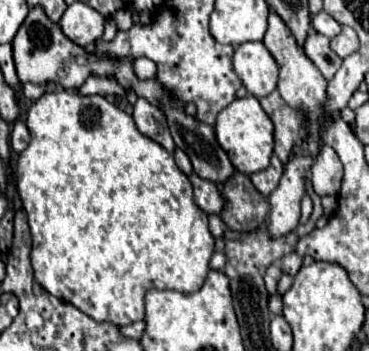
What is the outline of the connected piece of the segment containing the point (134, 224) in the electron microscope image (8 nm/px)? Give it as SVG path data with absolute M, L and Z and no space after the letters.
M54 90L54 92L44 92L42 98L38 98L28 114L26 114L26 124L32 134L32 140L28 148L18 156L16 162L16 188L18 196L22 200L22 208L28 214L28 224L32 232L32 268L36 282L50 292L52 296L74 304L78 310L86 312L88 316L96 318L98 322L112 322L116 326L126 326L138 320L144 320L144 294L150 288L158 290L176 290L182 294L196 292L208 274L208 262L214 252L214 236L208 228L208 214L196 206L192 200L192 184L186 174L182 174L174 162L174 156L168 154L158 142L152 142L148 136L140 134L134 118L120 110L118 106L110 104L104 96L80 96L72 90Z

